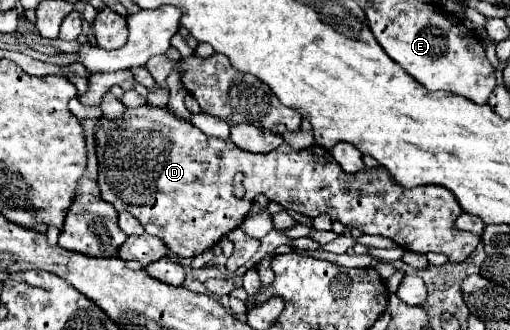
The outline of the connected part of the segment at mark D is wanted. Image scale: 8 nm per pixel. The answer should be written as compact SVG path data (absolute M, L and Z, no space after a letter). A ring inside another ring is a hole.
M143 105L135 109L125 109L121 117L107 119L99 117L95 127L95 153L99 161L99 191L101 199L111 203L119 213L127 211L139 219L143 229L149 235L159 237L171 255L177 257L197 257L203 251L211 249L221 237L229 231L237 229L247 217L253 199L257 195L265 195L269 201L283 205L289 211L297 211L311 219L327 213L331 221L339 221L345 227L361 229L367 235L383 235L393 243L407 251L415 253L445 253L449 261L465 261L473 249L479 245L477 235L469 231L457 231L453 227L455 219L463 213L457 205L455 197L451 197L449 189L427 185L417 189L401 189L385 169L365 169L365 173L345 175L341 173L337 161L331 157L327 149L317 145L295 151L287 143L279 145L271 153L255 155L243 149L237 149L229 139L217 139L201 133L189 121L175 117L167 107ZM235 173L243 173L245 197L233 197L233 177Z

